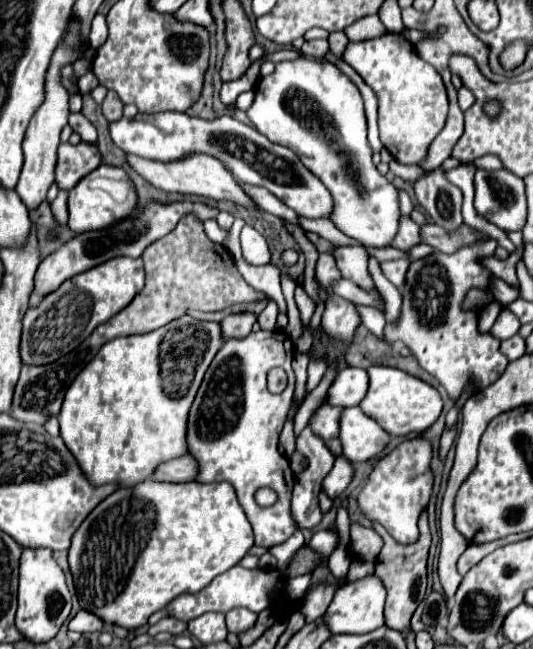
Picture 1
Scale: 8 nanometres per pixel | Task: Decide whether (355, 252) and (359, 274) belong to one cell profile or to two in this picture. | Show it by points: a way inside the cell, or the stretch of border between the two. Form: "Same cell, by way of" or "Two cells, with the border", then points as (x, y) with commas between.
Same cell, by way of (356, 263)

